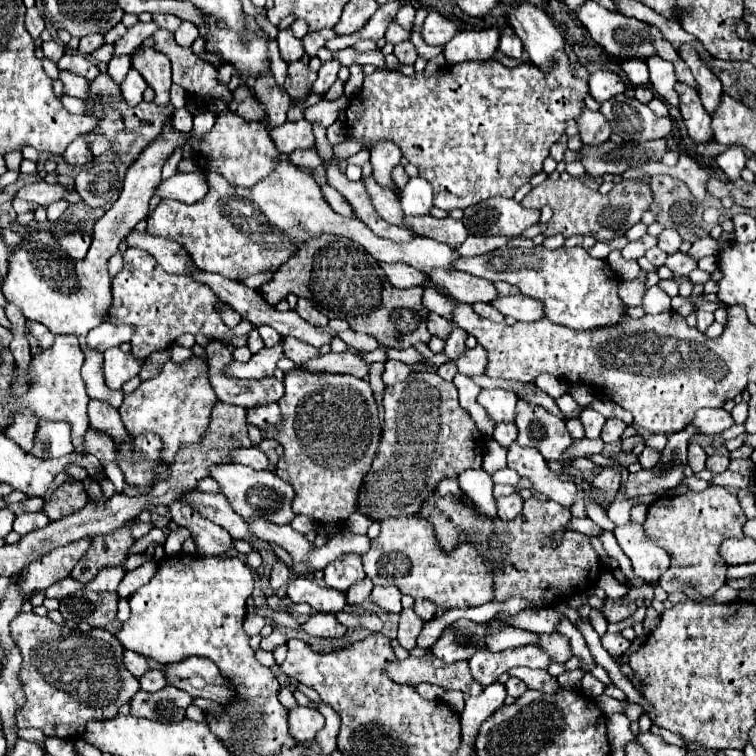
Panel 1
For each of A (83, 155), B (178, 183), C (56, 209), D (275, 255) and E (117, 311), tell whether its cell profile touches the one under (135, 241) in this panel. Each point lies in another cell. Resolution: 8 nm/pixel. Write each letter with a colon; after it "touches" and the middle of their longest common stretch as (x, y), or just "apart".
A: apart
B: apart
C: apart
D: touches (165, 238)
E: touches (156, 260)

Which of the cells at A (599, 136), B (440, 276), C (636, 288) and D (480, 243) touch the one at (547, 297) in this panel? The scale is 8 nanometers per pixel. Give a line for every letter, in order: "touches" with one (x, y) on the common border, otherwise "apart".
A: apart
B: touches (472, 274)
C: touches (618, 294)
D: touches (487, 252)

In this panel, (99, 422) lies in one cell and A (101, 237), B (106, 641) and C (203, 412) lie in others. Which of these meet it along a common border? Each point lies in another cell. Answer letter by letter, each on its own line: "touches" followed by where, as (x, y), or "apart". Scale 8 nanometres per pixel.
A: touches (105, 402)
B: apart
C: touches (123, 424)

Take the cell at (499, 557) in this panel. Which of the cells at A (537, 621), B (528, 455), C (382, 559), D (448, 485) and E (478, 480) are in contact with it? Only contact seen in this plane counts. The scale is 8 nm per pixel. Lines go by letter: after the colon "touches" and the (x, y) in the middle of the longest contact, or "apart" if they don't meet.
A: touches (540, 607)
B: touches (552, 500)
C: touches (457, 546)
D: touches (450, 494)
E: touches (479, 509)

